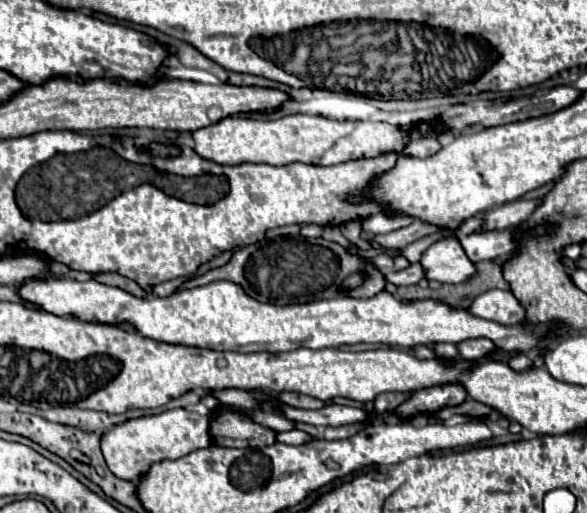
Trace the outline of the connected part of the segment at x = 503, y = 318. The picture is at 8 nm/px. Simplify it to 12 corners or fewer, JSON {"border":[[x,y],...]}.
{"border":[[511,291],[481,293],[467,311],[507,327],[525,311]]}

